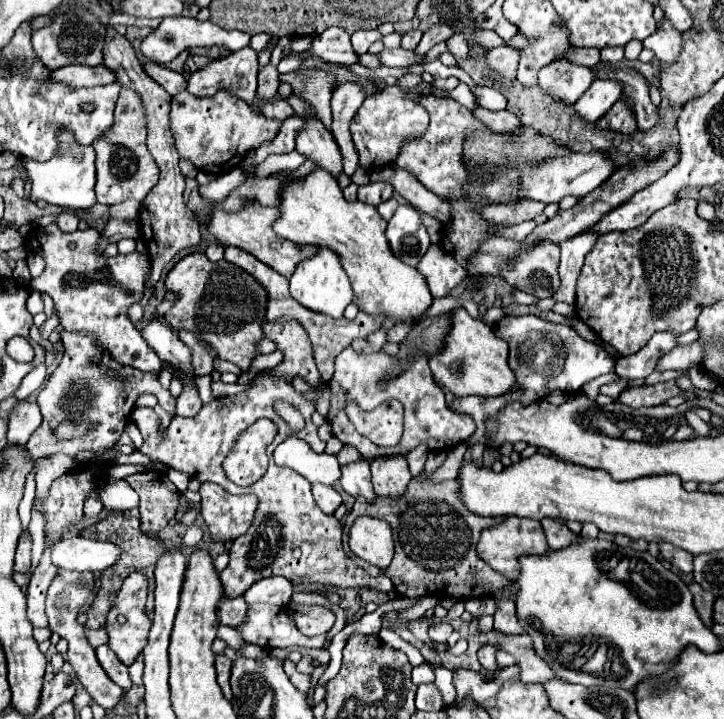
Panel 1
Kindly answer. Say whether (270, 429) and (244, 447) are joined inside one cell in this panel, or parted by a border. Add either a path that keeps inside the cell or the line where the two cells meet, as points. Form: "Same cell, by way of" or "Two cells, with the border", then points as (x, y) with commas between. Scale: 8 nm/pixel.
Same cell, by way of (254, 436)

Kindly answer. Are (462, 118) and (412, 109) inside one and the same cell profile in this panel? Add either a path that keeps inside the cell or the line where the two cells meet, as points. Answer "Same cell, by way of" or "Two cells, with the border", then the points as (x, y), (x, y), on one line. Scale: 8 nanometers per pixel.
Two cells, with the border (402, 148), (406, 146), (406, 142), (412, 142), (415, 139), (421, 138), (429, 128), (430, 115), (420, 100), (426, 97), (426, 94), (431, 93)

